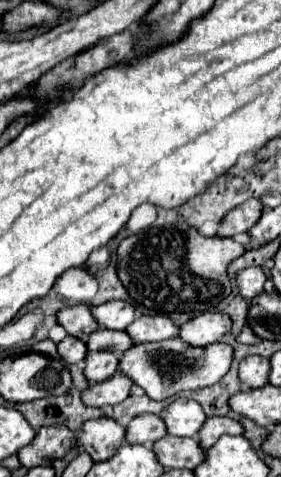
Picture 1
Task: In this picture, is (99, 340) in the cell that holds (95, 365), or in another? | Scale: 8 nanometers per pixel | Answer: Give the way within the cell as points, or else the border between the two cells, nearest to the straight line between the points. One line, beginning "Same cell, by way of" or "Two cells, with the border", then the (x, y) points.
Two cells, with the border (88, 352), (106, 350), (111, 352), (120, 352), (121, 354)

